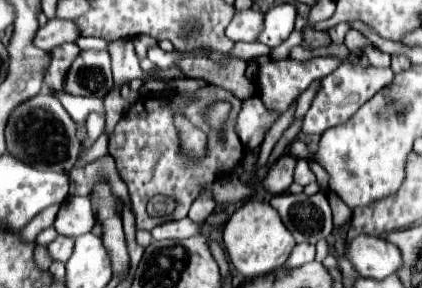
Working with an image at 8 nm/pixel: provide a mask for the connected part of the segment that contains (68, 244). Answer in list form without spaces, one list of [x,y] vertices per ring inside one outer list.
[[[59,235],[53,243],[47,245],[47,251],[49,251],[49,257],[51,257],[53,261],[65,263],[65,261],[71,257],[71,251],[73,251],[73,239]]]

